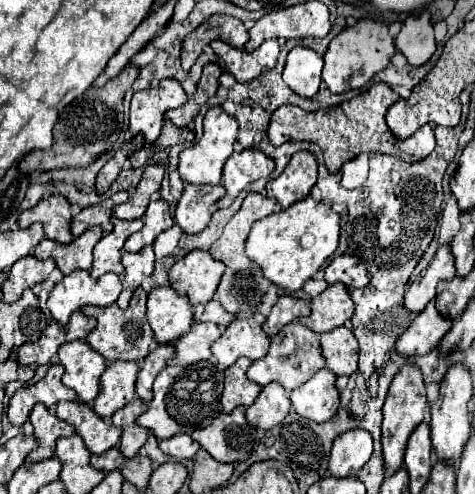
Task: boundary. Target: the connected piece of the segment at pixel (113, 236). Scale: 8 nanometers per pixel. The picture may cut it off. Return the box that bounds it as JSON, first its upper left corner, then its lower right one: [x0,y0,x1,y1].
[89,218,143,278]

